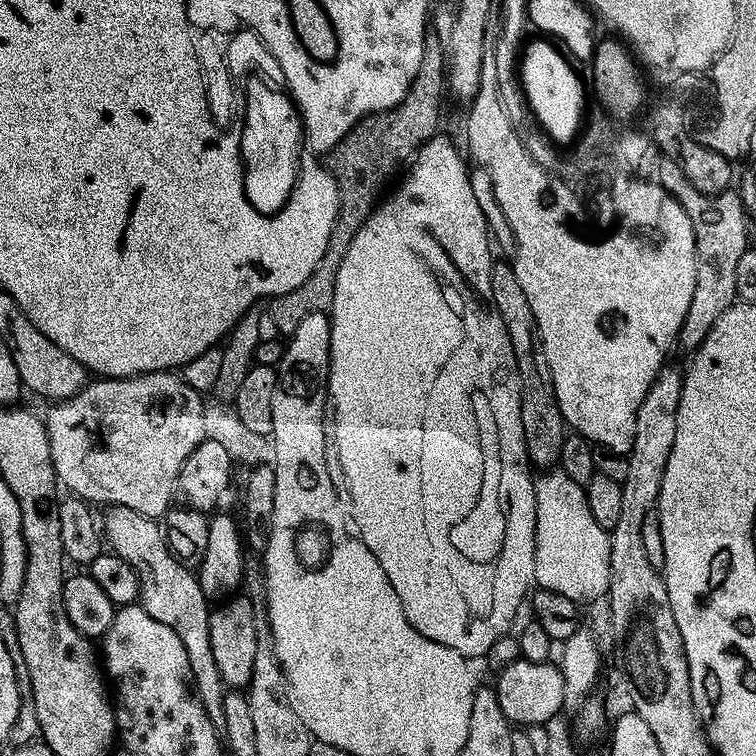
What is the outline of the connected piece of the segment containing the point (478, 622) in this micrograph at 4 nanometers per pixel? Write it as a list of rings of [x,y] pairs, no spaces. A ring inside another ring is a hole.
[[[433,135],[420,147],[400,189],[376,205],[358,234],[354,234],[354,242],[350,242],[350,250],[346,250],[346,258],[342,258],[342,266],[338,266],[334,302],[330,306],[332,329],[326,409],[326,432],[329,437],[338,436],[338,457],[336,454],[325,456],[324,476],[328,476],[328,488],[332,488],[332,496],[336,496],[336,508],[340,508],[340,516],[344,516],[344,532],[353,528],[370,554],[378,558],[378,566],[386,570],[386,578],[390,578],[390,586],[394,586],[394,594],[398,594],[398,602],[402,602],[402,610],[410,626],[414,626],[418,634],[442,646],[458,650],[458,654],[465,658],[484,658],[494,642],[509,635],[511,628],[508,627],[534,584],[536,486],[533,473],[528,473],[530,461],[524,445],[520,413],[522,372],[516,369],[517,345],[510,334],[506,334],[506,322],[502,322],[502,314],[492,301],[494,257],[488,245],[490,225],[482,206],[478,206],[478,198],[474,198],[470,168],[461,149],[459,152],[454,141],[440,135]],[[476,492],[480,492],[480,496],[488,496],[488,500],[472,500]]]

